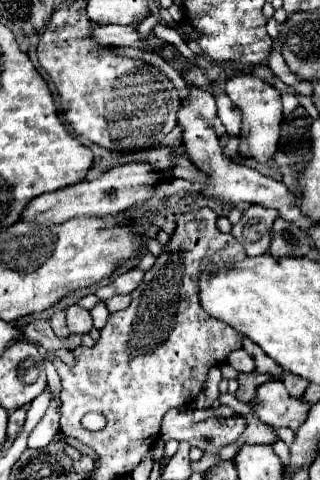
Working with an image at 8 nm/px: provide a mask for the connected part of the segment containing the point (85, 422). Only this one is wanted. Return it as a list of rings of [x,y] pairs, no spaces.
[[[92,412],[92,414],[86,414],[82,418],[82,426],[88,428],[88,430],[100,430],[100,428],[106,426],[106,418],[102,414],[98,414],[98,412]]]

